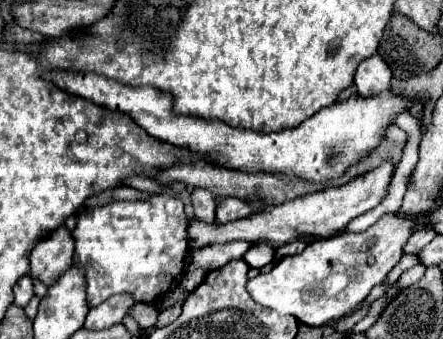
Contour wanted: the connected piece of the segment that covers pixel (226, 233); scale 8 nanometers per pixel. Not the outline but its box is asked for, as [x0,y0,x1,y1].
[187,160,395,248]

